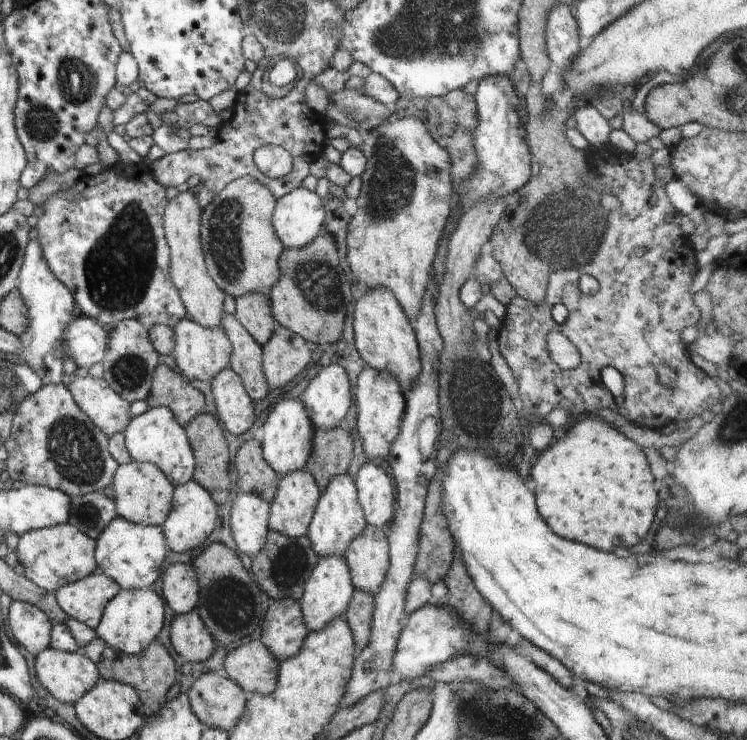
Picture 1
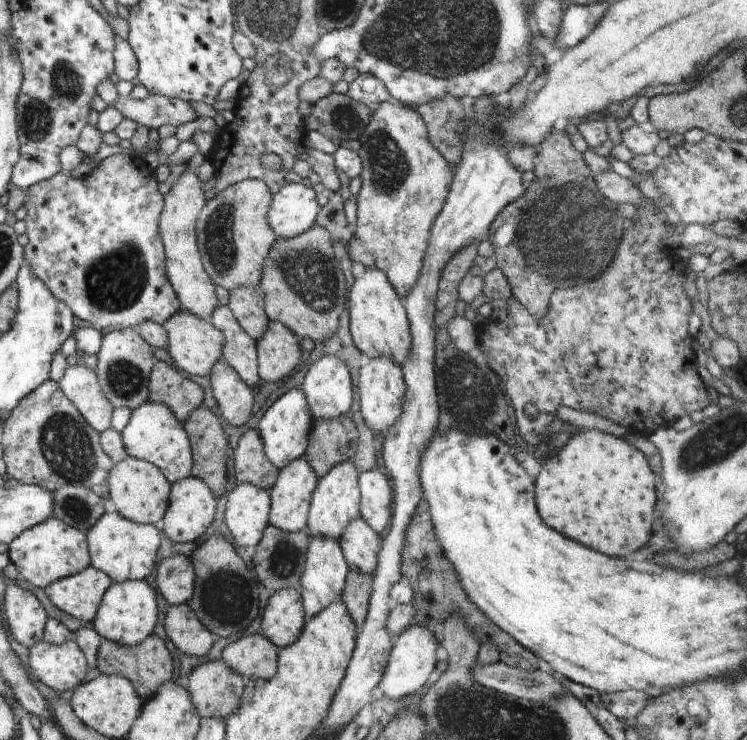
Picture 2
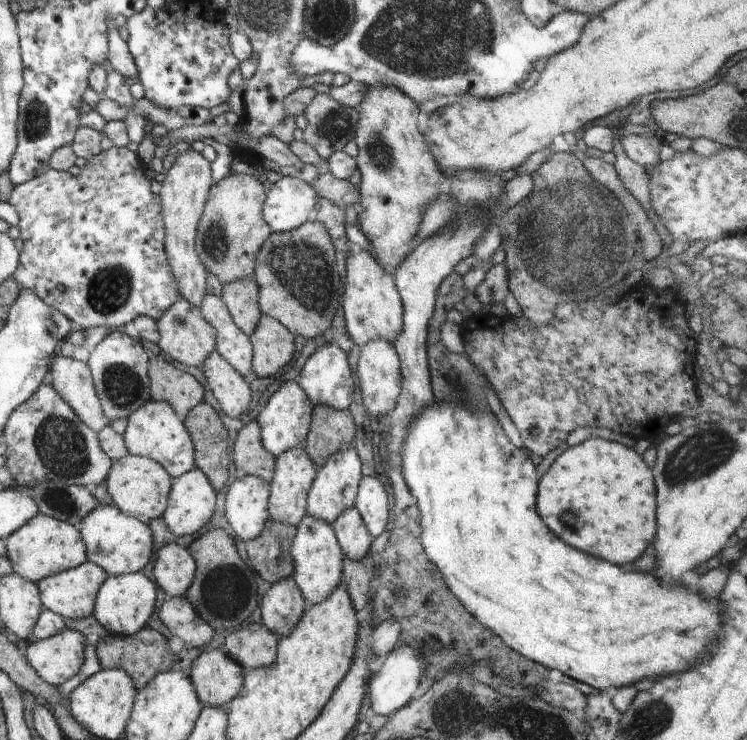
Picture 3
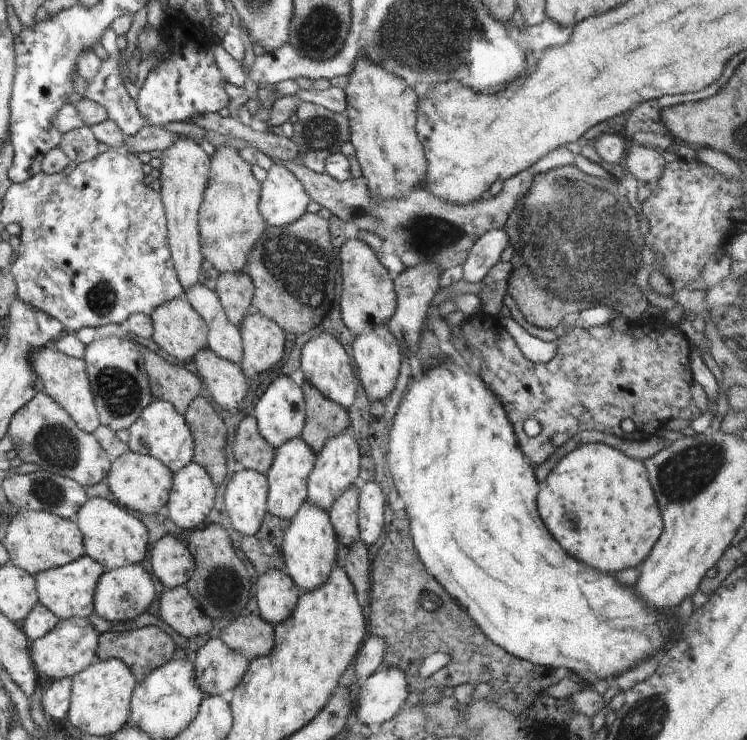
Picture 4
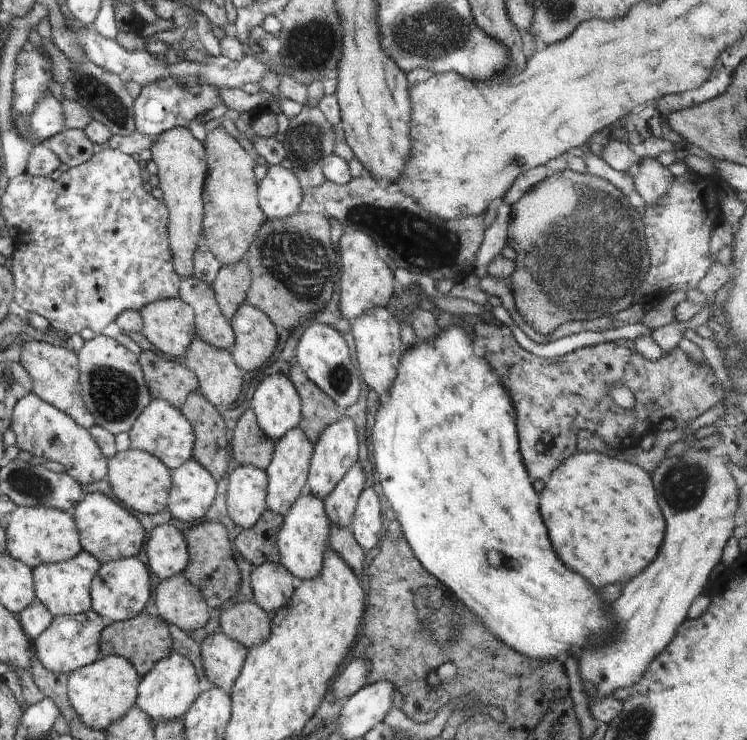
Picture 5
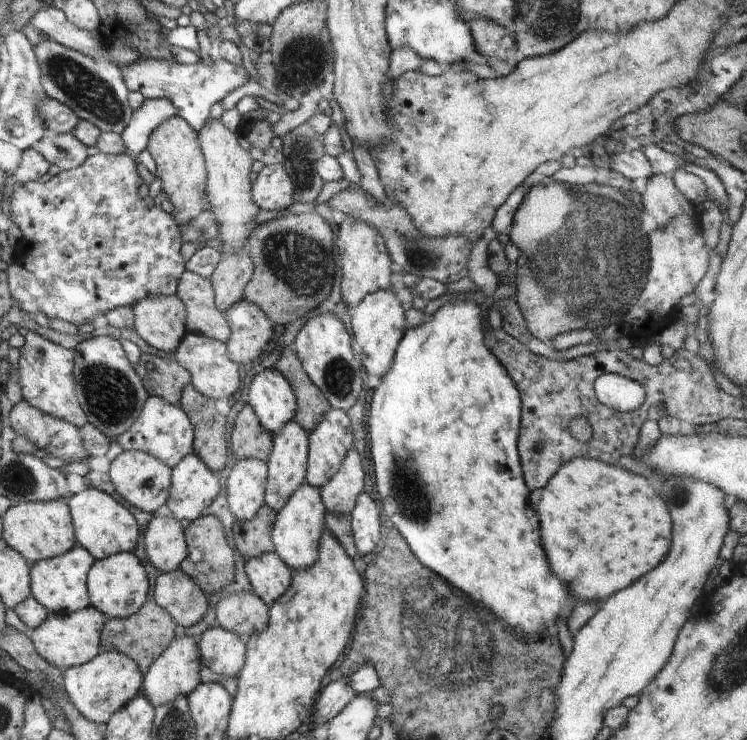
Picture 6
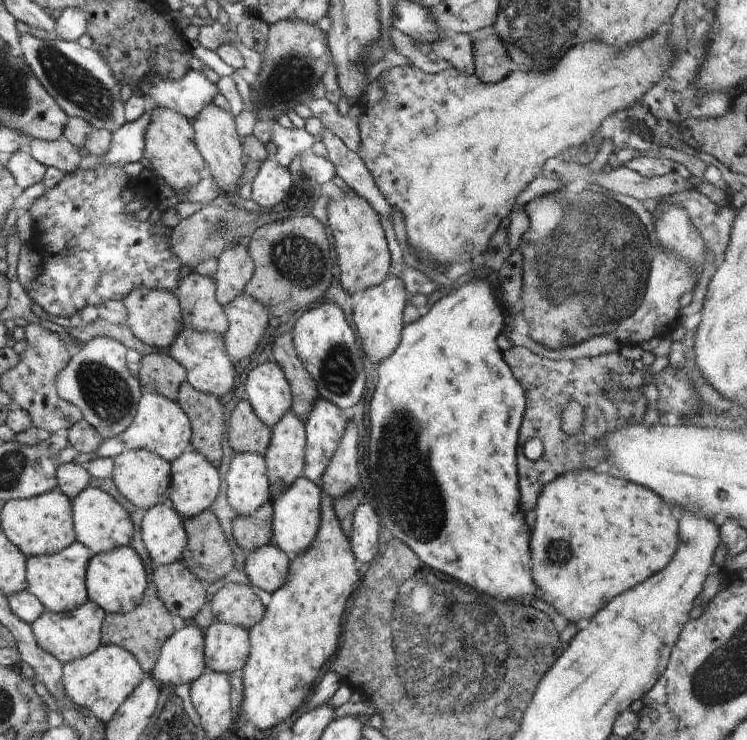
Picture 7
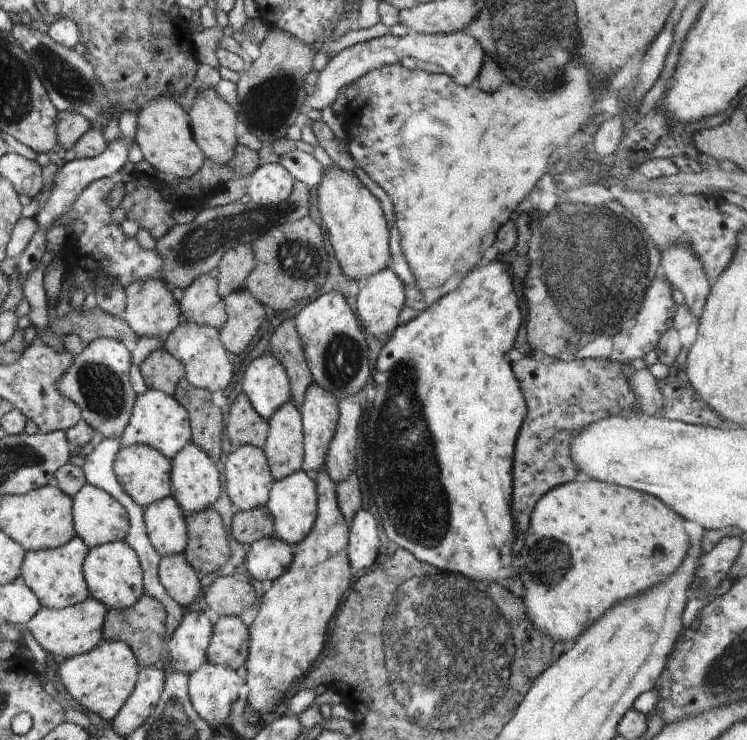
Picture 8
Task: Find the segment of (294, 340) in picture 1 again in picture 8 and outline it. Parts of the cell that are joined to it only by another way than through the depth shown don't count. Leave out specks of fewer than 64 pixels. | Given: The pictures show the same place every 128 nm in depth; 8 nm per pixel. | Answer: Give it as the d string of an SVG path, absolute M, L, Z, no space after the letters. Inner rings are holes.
M246 288L228 294L223 301L227 319L219 329L219 336L220 342L232 357L242 354L252 342L266 318L266 308Z

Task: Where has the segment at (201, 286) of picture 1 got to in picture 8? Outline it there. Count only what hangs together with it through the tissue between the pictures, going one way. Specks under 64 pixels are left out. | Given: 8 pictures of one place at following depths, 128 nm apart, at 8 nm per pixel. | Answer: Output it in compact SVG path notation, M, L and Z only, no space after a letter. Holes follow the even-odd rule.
M161 96L141 107L138 111L135 144L138 144L143 159L150 162L156 170L174 174L185 180L194 176L202 168L205 156L193 137L188 111L177 99Z

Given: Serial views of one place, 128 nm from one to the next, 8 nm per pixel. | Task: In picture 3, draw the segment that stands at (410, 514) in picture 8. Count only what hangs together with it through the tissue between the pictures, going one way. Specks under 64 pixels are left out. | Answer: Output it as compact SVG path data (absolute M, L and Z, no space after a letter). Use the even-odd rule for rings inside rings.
M450 403L432 404L425 407L411 422L407 429L401 450L402 475L410 492L415 499L420 512L421 546L427 560L436 566L446 587L458 598L458 601L466 608L469 614L480 622L481 626L488 628L495 636L498 636L511 650L520 654L527 660L536 662L549 670L559 670L562 675L567 675L592 687L596 691L604 691L610 686L616 688L633 685L643 679L655 680L662 675L670 675L674 672L688 668L696 662L696 658L703 658L705 648L713 643L721 630L720 624L725 620L722 616L722 608L718 606L716 599L704 599L693 588L687 590L685 586L668 585L656 580L652 574L640 574L622 566L614 566L610 562L602 562L598 558L590 558L570 546L566 546L560 538L556 538L542 523L536 507L537 489L539 486L535 466L522 452L522 448L516 448L508 439L500 422L492 411L478 411L472 413L466 407L454 407Z

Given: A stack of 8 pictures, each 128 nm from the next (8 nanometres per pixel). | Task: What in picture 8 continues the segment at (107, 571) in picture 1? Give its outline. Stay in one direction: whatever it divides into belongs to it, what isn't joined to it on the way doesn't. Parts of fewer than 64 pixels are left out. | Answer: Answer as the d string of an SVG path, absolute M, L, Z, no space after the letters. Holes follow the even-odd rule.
M88 482L73 496L72 516L75 536L81 538L88 548L124 541L130 532L127 510L111 494Z

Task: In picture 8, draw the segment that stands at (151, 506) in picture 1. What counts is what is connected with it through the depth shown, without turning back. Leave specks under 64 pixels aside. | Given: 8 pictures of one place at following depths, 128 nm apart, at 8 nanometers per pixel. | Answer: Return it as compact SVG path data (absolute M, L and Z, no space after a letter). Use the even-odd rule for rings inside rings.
M143 444L120 447L113 462L113 471L122 490L143 507L172 496L171 470L172 462L169 458Z

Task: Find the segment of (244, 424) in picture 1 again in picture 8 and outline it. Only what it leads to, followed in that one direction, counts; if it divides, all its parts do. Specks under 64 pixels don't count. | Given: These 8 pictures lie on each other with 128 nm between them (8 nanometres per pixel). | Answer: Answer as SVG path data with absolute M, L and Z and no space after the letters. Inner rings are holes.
M185 321L170 332L163 343L164 348L182 362L185 368L185 379L192 386L212 393L220 390L227 391L227 388L233 384L236 373L232 365L232 357L220 342L219 329Z

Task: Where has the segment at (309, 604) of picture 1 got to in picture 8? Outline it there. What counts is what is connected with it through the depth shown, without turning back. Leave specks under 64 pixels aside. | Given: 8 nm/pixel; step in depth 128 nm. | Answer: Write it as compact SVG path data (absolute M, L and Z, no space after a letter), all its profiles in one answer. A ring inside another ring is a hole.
M298 470L282 480L273 481L267 502L268 510L274 519L275 536L291 547L296 546L310 534L317 517L317 488L315 481L303 470Z

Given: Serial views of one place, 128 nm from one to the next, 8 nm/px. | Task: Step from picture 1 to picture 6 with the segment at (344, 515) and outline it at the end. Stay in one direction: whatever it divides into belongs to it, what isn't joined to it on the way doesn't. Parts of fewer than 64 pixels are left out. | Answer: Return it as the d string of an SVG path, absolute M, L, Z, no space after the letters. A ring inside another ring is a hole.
M333 409L308 433L309 447L305 482L322 488L338 472L346 452L352 448L353 432L348 415Z

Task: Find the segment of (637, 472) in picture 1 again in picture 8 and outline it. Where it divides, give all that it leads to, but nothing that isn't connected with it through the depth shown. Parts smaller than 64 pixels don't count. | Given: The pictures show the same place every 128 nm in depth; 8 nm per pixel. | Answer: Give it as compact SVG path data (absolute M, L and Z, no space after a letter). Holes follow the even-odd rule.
M579 477L566 482L549 490L536 503L519 553L522 564L526 564L518 575L518 580L524 580L526 618L555 642L570 645L612 606L634 598L634 594L644 594L670 578L684 562L689 546L684 518L674 514L662 500L592 478Z

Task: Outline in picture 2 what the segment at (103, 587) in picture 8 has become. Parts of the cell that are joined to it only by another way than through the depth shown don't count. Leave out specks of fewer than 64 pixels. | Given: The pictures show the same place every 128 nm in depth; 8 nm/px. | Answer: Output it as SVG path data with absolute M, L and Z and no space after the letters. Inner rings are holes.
M142 580L116 582L102 596L92 628L101 638L122 645L138 645L153 633L157 613L156 592L150 584Z

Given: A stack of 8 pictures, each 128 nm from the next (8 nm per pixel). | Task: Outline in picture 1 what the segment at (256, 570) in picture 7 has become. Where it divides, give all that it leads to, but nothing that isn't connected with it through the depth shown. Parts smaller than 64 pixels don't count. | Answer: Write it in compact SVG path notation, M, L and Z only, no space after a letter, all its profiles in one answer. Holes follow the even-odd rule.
M276 599L260 627L261 642L278 661L297 656L310 632L301 605L292 599Z

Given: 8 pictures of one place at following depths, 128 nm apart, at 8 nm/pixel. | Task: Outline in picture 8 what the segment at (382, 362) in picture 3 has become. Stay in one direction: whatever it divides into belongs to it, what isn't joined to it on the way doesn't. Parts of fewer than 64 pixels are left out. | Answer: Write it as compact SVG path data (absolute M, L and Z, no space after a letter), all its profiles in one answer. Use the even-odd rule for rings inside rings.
M389 267L361 282L354 311L366 334L373 335L380 342L385 342L392 336L400 325L400 312L405 310L404 286L400 277Z

